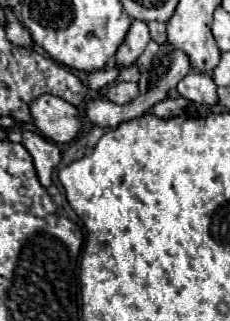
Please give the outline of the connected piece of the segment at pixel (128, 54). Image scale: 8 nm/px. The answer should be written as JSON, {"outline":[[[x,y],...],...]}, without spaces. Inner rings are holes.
{"outline":[[[133,20],[123,44],[119,46],[119,50],[115,54],[115,64],[117,66],[131,66],[131,64],[135,64],[135,60],[141,56],[141,52],[145,50],[149,40],[151,40],[151,36],[149,36],[147,22]]]}

